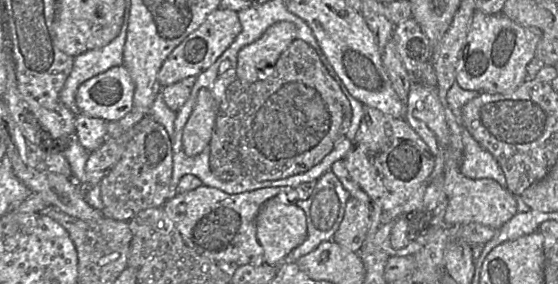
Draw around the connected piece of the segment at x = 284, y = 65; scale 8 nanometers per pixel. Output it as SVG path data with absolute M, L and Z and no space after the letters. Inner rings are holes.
M295 39L274 67L255 82L236 79L220 103L209 149L210 170L223 181L274 181L302 174L319 164L349 128L352 109L339 84L329 75L316 51Z

